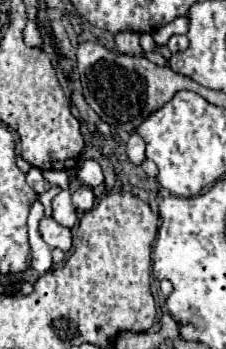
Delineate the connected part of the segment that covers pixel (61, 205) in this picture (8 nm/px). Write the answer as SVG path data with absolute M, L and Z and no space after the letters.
M63 188L55 198L53 198L53 218L67 228L73 228L77 224L77 210L71 202L71 192L69 188Z

